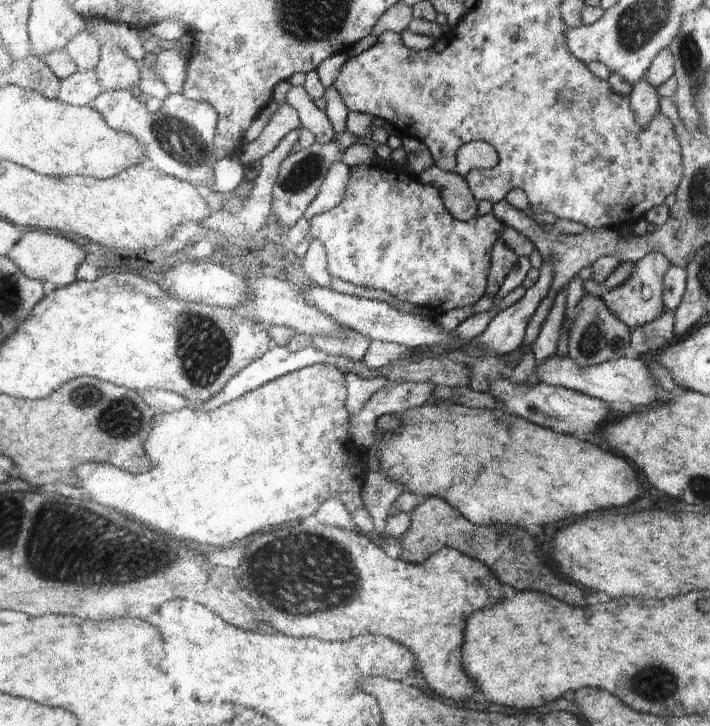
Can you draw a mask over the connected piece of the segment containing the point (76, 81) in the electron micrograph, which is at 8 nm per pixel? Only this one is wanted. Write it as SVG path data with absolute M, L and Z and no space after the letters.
M95 69L78 71L63 80L58 99L71 105L88 105L102 92Z

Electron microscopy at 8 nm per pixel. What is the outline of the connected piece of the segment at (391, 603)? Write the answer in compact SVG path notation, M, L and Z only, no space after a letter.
M308 518L300 524L256 534L252 544L244 548L242 566L246 566L246 575L240 578L240 588L258 592L262 612L270 614L274 620L280 620L272 622L278 632L288 636L312 636L320 640L352 640L362 634L388 636L390 640L412 648L412 652L420 656L420 670L430 688L440 696L468 700L478 692L478 684L468 678L462 666L464 622L472 614L492 608L504 598L500 582L481 560L446 547L422 564L408 564L404 560L386 556L382 546L378 548L363 534L326 526L316 522L316 518Z

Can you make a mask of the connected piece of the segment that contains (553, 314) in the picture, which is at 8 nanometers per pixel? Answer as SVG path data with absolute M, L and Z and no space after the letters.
M566 289L559 290L543 322L540 334L532 346L535 363L544 364L550 357L557 355L558 343L563 330L566 310Z

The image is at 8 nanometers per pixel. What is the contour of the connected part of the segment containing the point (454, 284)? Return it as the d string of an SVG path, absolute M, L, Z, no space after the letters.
M362 165L350 169L342 200L328 212L316 215L311 221L311 231L309 236L319 238L326 248L327 269L331 278L340 278L344 282L350 282L354 286L366 286L366 288L378 288L388 294L392 294L398 300L422 306L422 308L434 308L438 312L448 312L452 308L464 308L464 306L473 306L483 298L487 285L487 276L491 265L491 250L494 243L502 236L505 225L502 224L494 213L485 215L476 215L472 220L459 221L455 219L444 206L441 194L436 187L422 184L416 177L410 177L410 174L400 172L402 167L368 166Z

